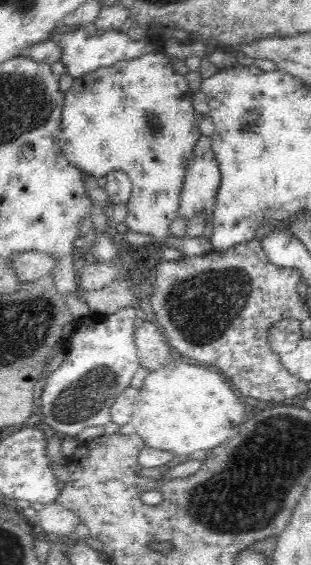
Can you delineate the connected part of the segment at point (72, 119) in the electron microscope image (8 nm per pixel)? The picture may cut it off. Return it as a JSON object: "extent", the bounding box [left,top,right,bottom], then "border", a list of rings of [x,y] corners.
{"extent":[59,53,212,257],"border":[[[150,53],[132,61],[122,61],[110,67],[98,68],[94,72],[75,78],[73,85],[63,92],[61,132],[59,147],[67,161],[82,172],[100,178],[110,170],[123,170],[131,178],[133,189],[127,204],[122,228],[140,234],[150,234],[158,244],[169,249],[178,249],[184,257],[201,257],[212,252],[209,238],[176,237],[168,227],[178,210],[180,186],[184,180],[184,166],[192,154],[192,148],[201,136],[199,124],[192,107],[193,91],[188,87],[184,75],[173,70],[173,60],[164,53]]]}

